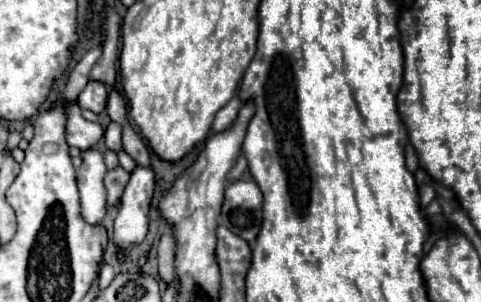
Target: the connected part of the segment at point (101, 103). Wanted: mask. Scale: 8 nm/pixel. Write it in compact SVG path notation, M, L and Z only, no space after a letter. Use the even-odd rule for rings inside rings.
M87 82L87 86L83 88L83 92L79 94L79 106L83 110L91 110L95 114L103 112L107 106L107 92L105 86L101 82Z

